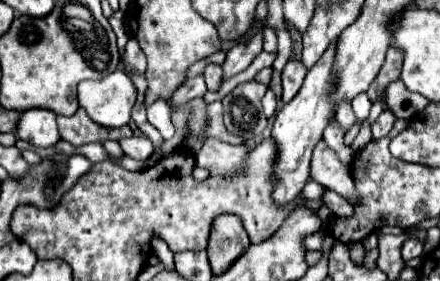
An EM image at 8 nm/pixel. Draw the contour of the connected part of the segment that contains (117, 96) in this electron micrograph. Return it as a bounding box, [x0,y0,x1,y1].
[79,69,137,127]

